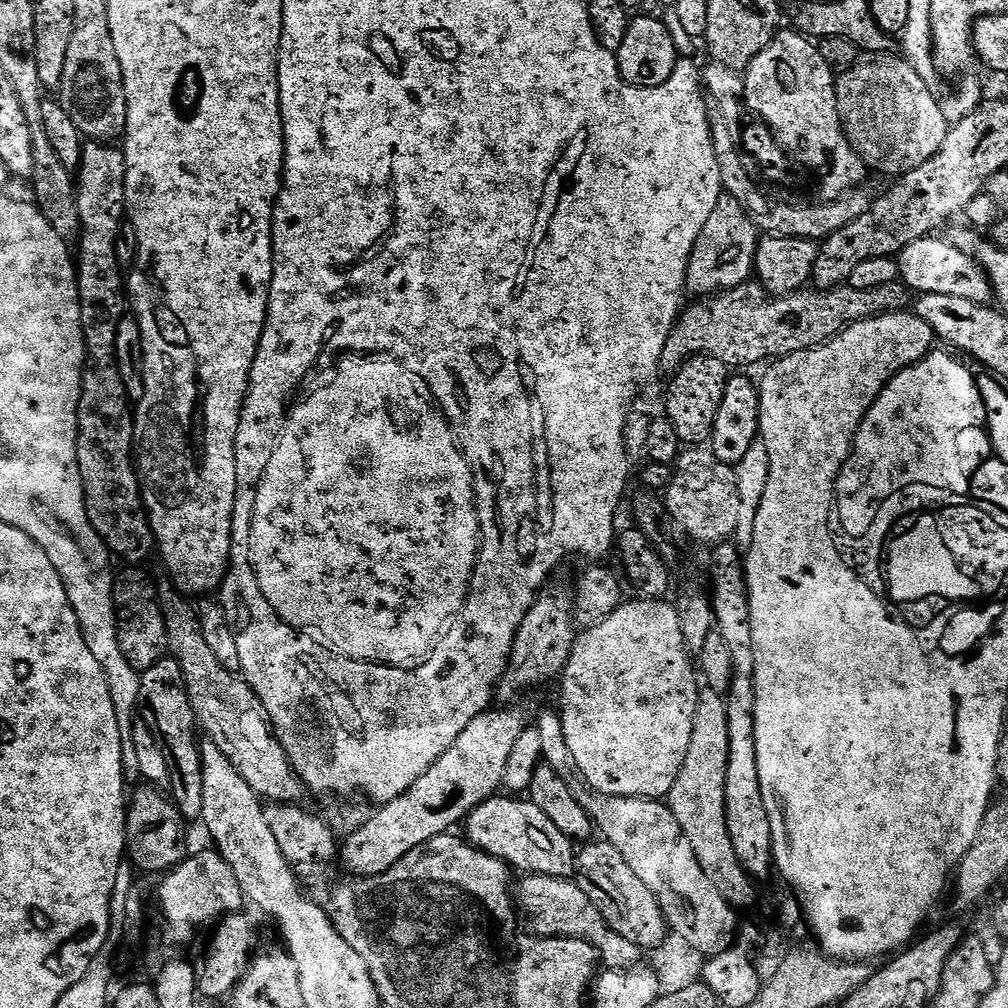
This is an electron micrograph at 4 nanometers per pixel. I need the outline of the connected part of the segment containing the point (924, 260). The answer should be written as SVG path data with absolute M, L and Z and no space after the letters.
M939 235L923 236L918 242L902 249L898 257L900 280L905 289L916 294L950 294L950 298L966 298L966 302L991 305L994 297L992 283L979 262L962 254L951 239L939 240Z

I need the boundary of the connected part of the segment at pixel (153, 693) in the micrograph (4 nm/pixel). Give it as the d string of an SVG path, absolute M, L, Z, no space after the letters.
M171 658L154 662L150 670L140 677L140 702L138 712L143 723L150 726L162 754L166 754L166 766L170 770L167 787L172 788L171 799L185 821L199 821L204 815L202 806L203 768L200 757L201 737L198 735L198 725L194 706L190 706L188 692L184 688L182 666Z

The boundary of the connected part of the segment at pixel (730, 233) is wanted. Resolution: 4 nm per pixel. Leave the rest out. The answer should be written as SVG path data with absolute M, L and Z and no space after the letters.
M721 195L718 206L714 206L714 214L710 214L710 222L706 222L696 248L692 251L687 291L691 295L693 292L696 298L711 298L740 284L749 283L756 270L756 251L761 239L762 233L754 226L748 211L732 196Z

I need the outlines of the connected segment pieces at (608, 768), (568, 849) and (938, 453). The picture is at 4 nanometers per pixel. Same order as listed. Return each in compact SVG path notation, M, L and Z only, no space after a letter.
M633 598L621 604L618 610L614 610L614 614L610 614L610 618L606 618L606 622L587 629L577 639L574 650L570 654L570 662L564 667L564 674L559 684L558 711L566 746L570 750L572 761L576 763L576 771L584 783L592 791L600 792L603 796L641 796L647 800L660 800L667 797L668 791L674 786L674 778L678 778L678 770L682 770L682 762L686 762L686 750L690 750L690 734L694 734L694 709L698 706L698 698L702 691L693 657L682 638L682 625L678 622L675 603L664 598Z
M497 794L491 796L486 802L482 802L468 815L466 821L468 833L466 839L469 844L473 844L478 850L498 858L503 864L508 865L509 869L520 871L520 874L531 874L534 876L549 876L550 878L569 879L576 871L576 857L578 855L577 845L538 806L534 806L531 799L513 798L508 794Z
M933 350L918 363L900 369L884 387L880 397L873 402L864 416L864 421L860 423L856 440L852 444L852 452L842 466L836 483L834 512L838 520L840 516L840 524L846 535L858 540L869 535L864 530L864 508L876 508L876 484L898 484L896 468L920 468L918 478L922 482L964 492L965 476L961 475L960 466L957 464L956 435L960 429L979 423L986 408L977 377L963 364L965 361L957 358L951 351L943 351Z

